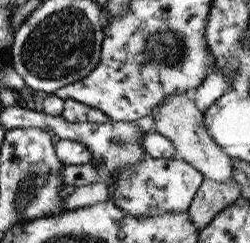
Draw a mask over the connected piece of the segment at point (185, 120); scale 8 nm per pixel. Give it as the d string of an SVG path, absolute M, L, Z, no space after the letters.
M191 92L184 94L174 94L160 102L153 113L153 127L151 130L168 139L174 148L174 159L180 159L195 168L203 179L214 180L220 184L226 184L233 180L232 163L228 155L208 136L204 124L202 124L202 114L193 102Z

